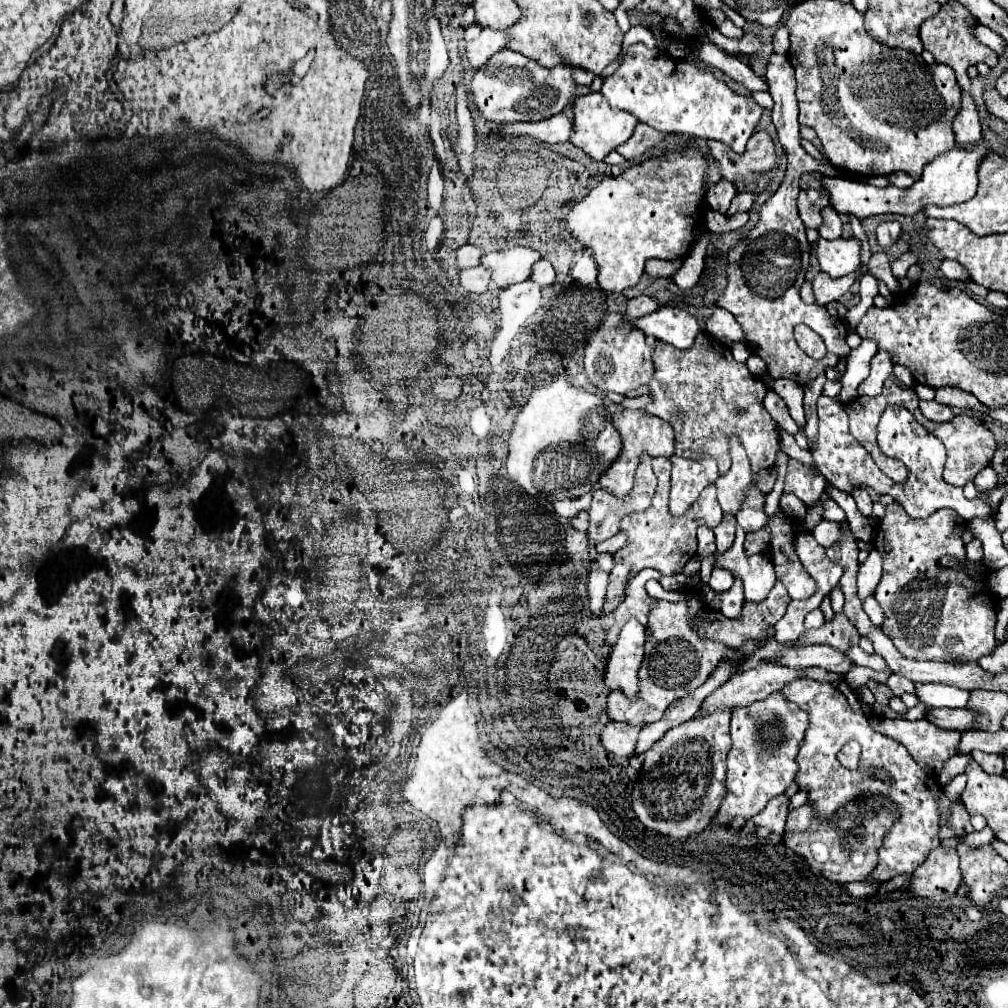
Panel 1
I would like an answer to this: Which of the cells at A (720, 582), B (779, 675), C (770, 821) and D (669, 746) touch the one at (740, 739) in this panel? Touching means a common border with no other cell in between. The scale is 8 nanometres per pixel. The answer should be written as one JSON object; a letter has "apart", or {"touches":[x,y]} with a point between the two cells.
{"A":"apart","B":{"touches":[757,701]},"C":{"touches":[766,804]},"D":{"touches":[726,764]}}

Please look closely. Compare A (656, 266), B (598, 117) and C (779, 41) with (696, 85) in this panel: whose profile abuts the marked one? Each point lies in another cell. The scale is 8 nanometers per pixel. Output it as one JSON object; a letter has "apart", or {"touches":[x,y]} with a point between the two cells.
{"A":"apart","B":{"touches":[619,108]},"C":"apart"}

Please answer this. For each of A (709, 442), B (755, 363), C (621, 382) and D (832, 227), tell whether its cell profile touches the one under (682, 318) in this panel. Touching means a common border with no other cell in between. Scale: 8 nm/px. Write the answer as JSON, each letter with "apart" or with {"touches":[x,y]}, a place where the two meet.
{"A":{"touches":[679,347]},"B":"apart","C":{"touches":[638,328]},"D":"apart"}

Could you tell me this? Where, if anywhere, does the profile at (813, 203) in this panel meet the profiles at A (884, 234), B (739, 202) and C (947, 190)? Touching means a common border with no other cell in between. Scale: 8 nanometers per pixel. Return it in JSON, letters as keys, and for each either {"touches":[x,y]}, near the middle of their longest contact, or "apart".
{"A":"apart","B":"apart","C":{"touches":[829,195]}}

